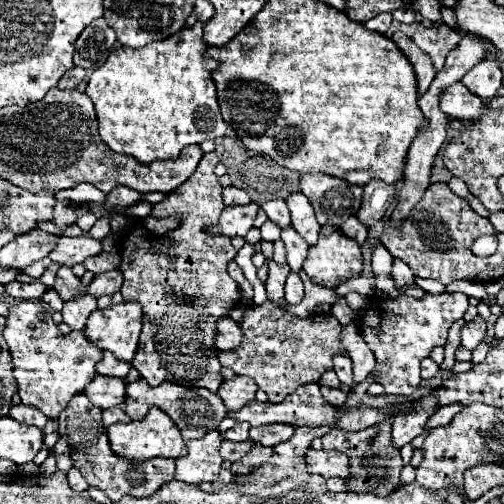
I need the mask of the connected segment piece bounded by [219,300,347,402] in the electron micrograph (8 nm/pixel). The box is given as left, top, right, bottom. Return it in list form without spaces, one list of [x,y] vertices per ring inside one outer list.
[[[267,300],[245,312],[241,328],[241,348],[235,352],[219,352],[221,366],[229,366],[235,374],[253,378],[257,386],[267,392],[271,402],[283,402],[295,388],[317,382],[325,370],[333,368],[333,356],[347,352],[341,344],[343,326],[333,314],[319,314],[319,322],[315,322],[311,316],[297,318]]]

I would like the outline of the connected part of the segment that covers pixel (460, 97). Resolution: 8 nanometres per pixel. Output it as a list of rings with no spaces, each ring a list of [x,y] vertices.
[[[461,82],[449,86],[441,96],[441,110],[449,118],[457,120],[475,120],[475,116],[481,116],[485,108],[485,102],[471,94]]]

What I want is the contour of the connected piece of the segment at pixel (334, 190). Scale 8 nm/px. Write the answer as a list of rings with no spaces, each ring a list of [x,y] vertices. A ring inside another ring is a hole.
[[[303,174],[299,184],[321,226],[339,228],[349,216],[355,216],[361,206],[363,188],[351,186],[345,180],[327,174]]]

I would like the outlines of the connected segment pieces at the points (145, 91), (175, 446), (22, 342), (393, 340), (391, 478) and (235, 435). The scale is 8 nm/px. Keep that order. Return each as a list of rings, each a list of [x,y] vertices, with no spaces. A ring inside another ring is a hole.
[[[185,28],[183,32],[169,36],[167,40],[151,42],[137,50],[121,46],[107,58],[107,62],[101,68],[93,72],[91,80],[87,82],[85,94],[95,104],[101,140],[111,150],[129,154],[141,164],[149,164],[153,160],[177,158],[183,146],[201,144],[203,140],[213,140],[225,134],[227,126],[219,112],[215,82],[211,80],[213,70],[219,68],[219,62],[207,58],[209,46],[197,36],[197,32],[187,36],[187,30],[193,32],[191,28]]]
[[[149,408],[147,416],[143,420],[133,420],[127,424],[113,424],[107,428],[109,442],[115,454],[135,460],[151,460],[151,458],[179,458],[187,454],[185,442],[181,438],[179,428],[175,428],[175,422],[161,410],[161,408]]]
[[[25,300],[11,306],[3,336],[13,356],[13,376],[19,384],[21,402],[39,408],[47,418],[57,418],[69,404],[71,396],[85,390],[85,386],[97,374],[95,364],[103,356],[103,352],[95,348],[95,344],[91,344],[83,332],[61,334],[51,318],[51,312],[35,300]]]
[[[443,292],[439,296],[427,294],[417,300],[411,296],[403,296],[397,300],[381,300],[377,296],[371,298],[369,310],[363,320],[363,338],[373,350],[377,358],[375,372],[379,374],[379,384],[385,386],[387,394],[395,396],[411,396],[421,386],[419,364],[429,356],[433,346],[445,346],[447,332],[451,324],[469,308],[469,296],[461,292]]]
[[[383,420],[383,424],[375,424],[375,428],[363,428],[363,432],[343,432],[341,428],[331,428],[321,438],[323,448],[343,452],[351,460],[351,480],[345,480],[349,492],[371,492],[375,496],[389,496],[399,488],[403,460],[401,450],[391,444],[391,424],[393,420]]]
[[[239,422],[239,424],[235,424],[231,430],[227,430],[225,434],[223,434],[223,438],[227,438],[227,440],[233,440],[233,442],[241,442],[241,440],[249,440],[249,424],[243,424],[243,422]]]

